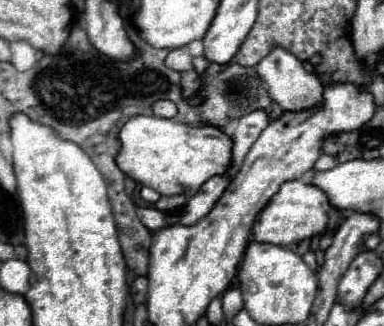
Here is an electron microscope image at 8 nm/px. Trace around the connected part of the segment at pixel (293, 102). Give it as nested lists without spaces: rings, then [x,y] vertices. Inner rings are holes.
[[[275,47],[257,65],[257,73],[259,73],[265,89],[269,91],[271,99],[277,101],[283,111],[297,113],[299,109],[315,109],[315,105],[319,105],[319,101],[323,101],[323,85],[321,85],[321,81],[313,73],[307,73],[303,69],[303,63],[295,55],[291,55],[289,51],[281,49],[281,47]]]

